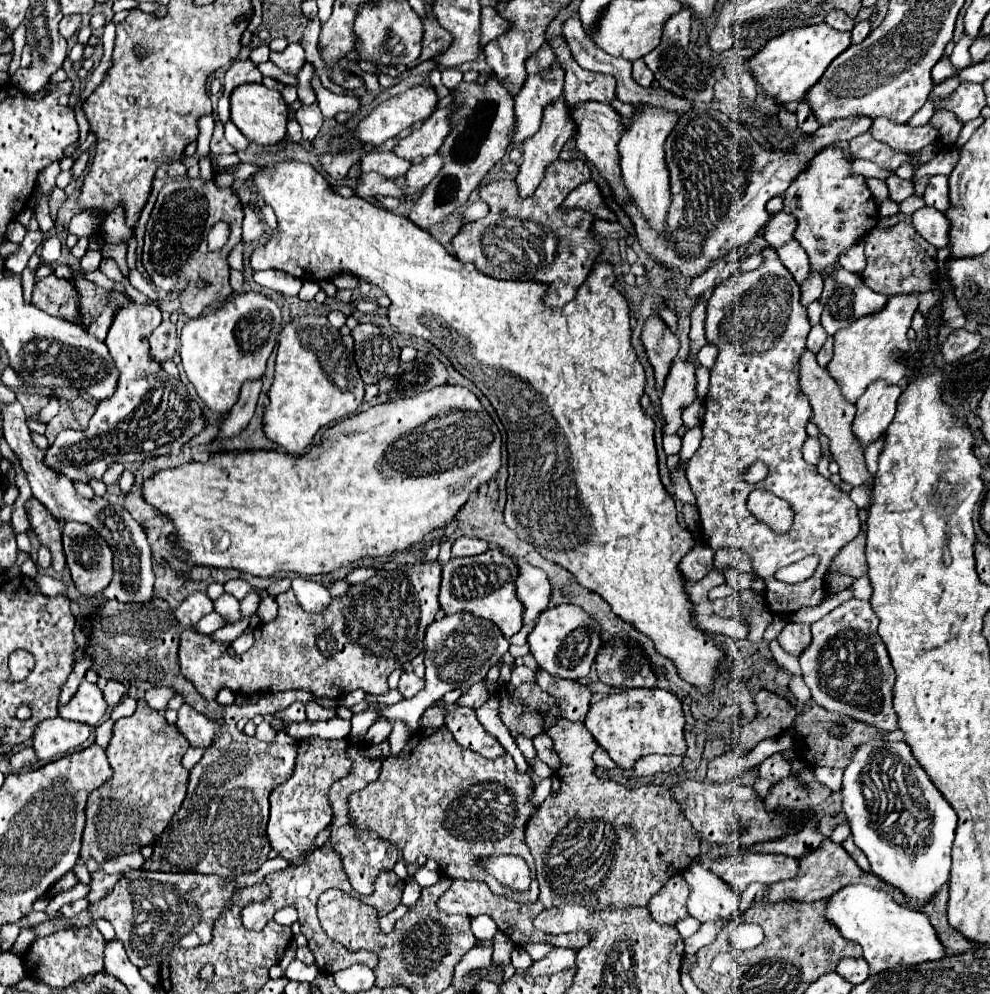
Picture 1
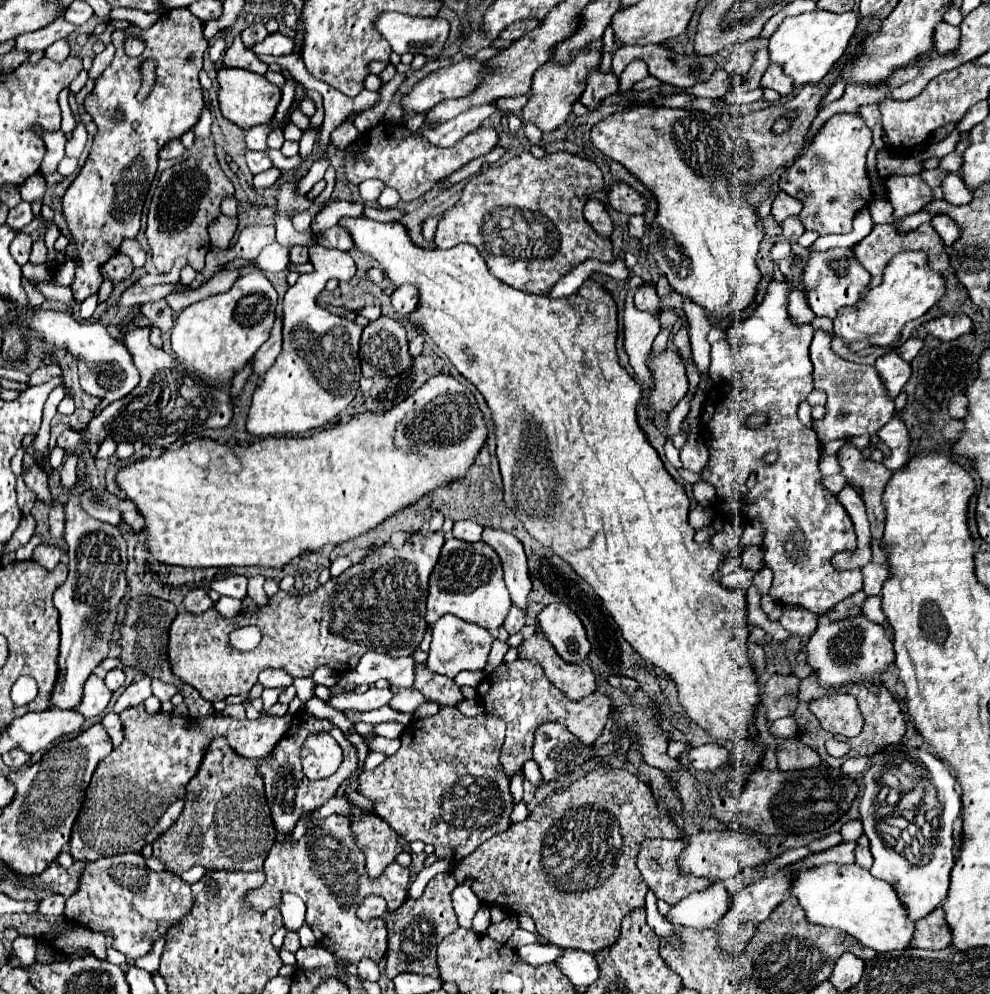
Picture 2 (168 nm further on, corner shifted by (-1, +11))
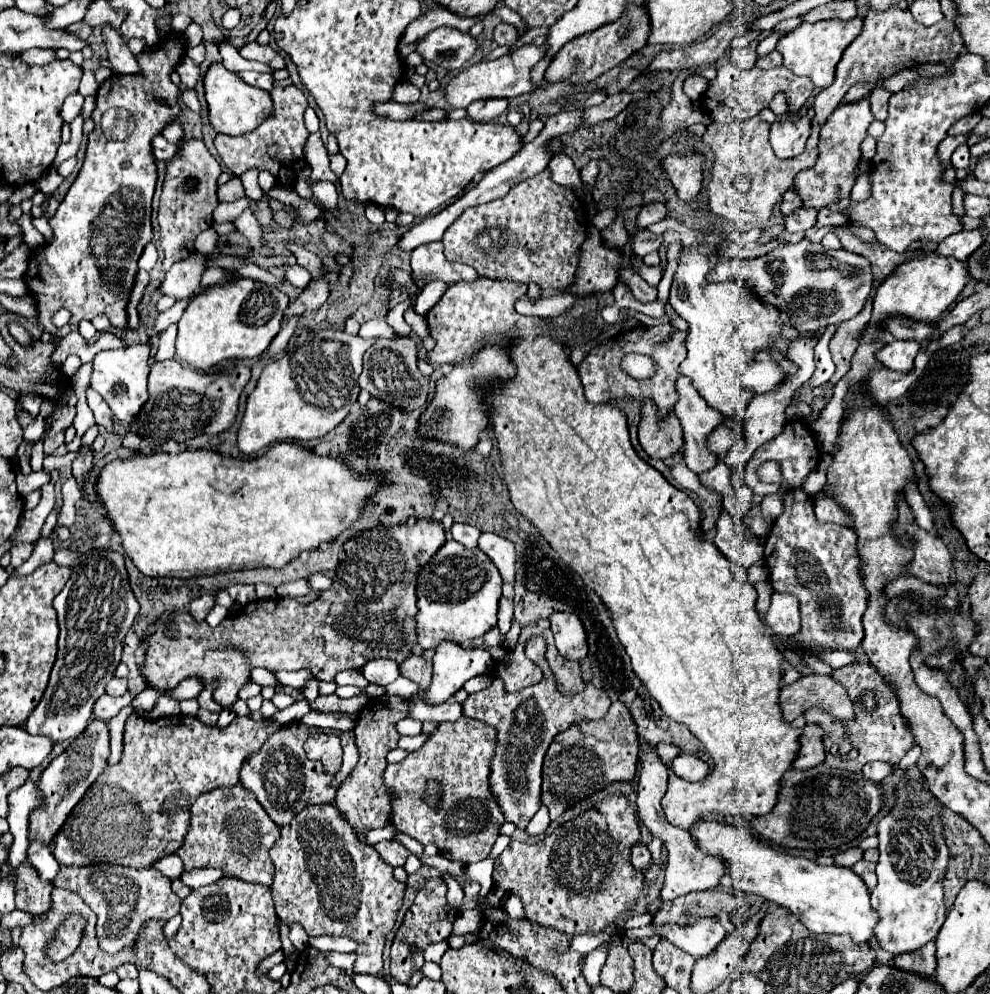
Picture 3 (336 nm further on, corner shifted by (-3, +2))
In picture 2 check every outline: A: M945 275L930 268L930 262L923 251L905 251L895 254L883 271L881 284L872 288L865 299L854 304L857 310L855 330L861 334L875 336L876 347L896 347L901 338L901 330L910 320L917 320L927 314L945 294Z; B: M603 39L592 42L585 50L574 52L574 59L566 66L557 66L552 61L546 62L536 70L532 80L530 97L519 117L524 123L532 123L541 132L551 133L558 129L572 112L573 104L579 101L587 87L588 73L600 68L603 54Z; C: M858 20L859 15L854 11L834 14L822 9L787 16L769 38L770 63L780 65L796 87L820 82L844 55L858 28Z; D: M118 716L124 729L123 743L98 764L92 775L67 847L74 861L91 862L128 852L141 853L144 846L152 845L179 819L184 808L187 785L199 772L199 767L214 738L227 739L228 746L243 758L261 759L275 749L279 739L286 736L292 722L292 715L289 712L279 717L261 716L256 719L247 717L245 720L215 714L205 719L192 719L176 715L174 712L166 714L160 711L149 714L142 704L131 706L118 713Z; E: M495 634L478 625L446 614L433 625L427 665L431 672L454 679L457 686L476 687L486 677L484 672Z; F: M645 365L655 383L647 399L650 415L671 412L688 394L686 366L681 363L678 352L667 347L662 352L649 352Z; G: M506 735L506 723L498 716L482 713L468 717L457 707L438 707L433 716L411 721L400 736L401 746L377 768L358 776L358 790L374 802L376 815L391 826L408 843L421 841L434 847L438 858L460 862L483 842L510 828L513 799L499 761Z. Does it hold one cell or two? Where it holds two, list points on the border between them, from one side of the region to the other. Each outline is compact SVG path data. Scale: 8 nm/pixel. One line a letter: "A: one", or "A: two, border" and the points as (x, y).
A: one
B: one
C: one
D: one
E: two, border (483, 671), (480, 669), (464, 670), (453, 678)
F: one
G: one

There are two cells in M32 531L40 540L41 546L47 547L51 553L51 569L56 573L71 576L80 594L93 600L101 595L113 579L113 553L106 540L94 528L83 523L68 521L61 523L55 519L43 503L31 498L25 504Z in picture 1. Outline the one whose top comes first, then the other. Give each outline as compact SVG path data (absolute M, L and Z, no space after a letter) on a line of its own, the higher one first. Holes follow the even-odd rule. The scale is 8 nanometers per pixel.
M31 498L25 506L32 531L40 540L41 546L50 550L51 569L60 574L68 573L61 534L62 523L36 498Z
M68 521L62 523L62 542L67 563L68 576L77 585L80 594L93 600L101 595L113 579L113 553L106 540L94 528L83 523Z

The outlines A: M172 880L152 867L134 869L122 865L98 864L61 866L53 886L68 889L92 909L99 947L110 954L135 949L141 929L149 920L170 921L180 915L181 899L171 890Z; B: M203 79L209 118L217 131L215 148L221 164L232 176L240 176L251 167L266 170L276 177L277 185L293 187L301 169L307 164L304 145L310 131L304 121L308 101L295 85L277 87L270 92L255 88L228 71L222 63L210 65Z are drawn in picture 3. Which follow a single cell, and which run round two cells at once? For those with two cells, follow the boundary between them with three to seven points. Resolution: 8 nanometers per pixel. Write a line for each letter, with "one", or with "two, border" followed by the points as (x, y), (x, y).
A: one
B: two, border (270, 92), (273, 106), (272, 111), (254, 129), (238, 135), (218, 134)

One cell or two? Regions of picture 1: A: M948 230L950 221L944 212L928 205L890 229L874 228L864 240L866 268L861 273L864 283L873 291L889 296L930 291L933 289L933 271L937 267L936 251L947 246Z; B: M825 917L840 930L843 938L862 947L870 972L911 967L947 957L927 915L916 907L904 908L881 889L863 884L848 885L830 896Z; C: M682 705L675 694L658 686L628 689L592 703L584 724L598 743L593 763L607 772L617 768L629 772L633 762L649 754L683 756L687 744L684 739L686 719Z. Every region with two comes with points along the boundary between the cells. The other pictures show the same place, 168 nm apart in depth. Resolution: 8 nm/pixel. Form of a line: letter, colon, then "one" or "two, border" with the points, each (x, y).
A: two, border (911, 218), (910, 220), (915, 230), (937, 249)
B: one
C: two, border (598, 746), (601, 746), (607, 752), (618, 767)

